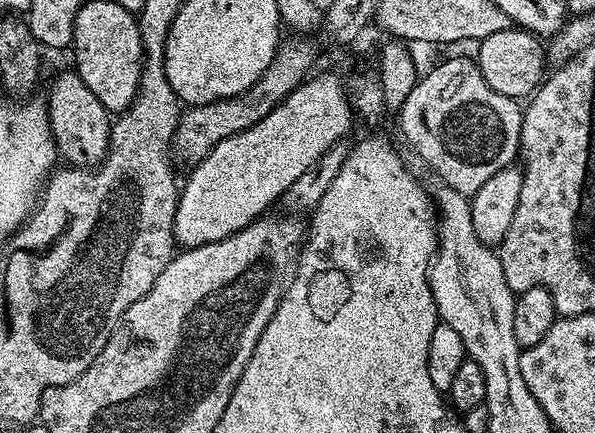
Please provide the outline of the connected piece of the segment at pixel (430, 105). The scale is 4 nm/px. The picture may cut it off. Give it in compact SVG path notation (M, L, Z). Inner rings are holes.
M474 58L447 59L439 63L427 76L418 80L415 88L407 96L402 108L398 111L397 120L407 143L440 175L446 186L457 193L472 196L501 169L512 166L521 151L519 138L523 128L524 108L516 100L489 89L489 81L481 77L481 69Z

